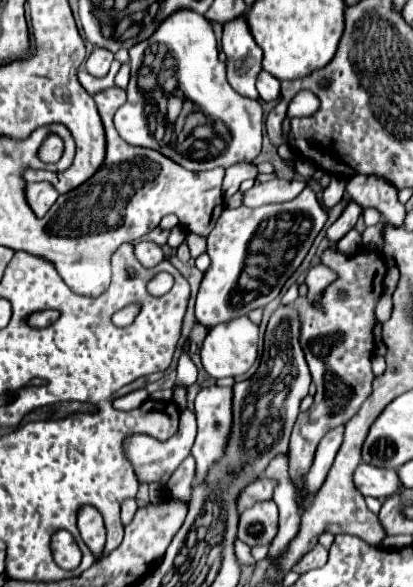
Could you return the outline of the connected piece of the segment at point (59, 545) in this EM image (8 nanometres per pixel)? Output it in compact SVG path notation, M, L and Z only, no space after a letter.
M58 531L58 535L54 535L52 553L54 553L54 561L58 565L74 565L74 567L78 567L78 563L82 559L78 545L76 545L74 537L68 531Z

